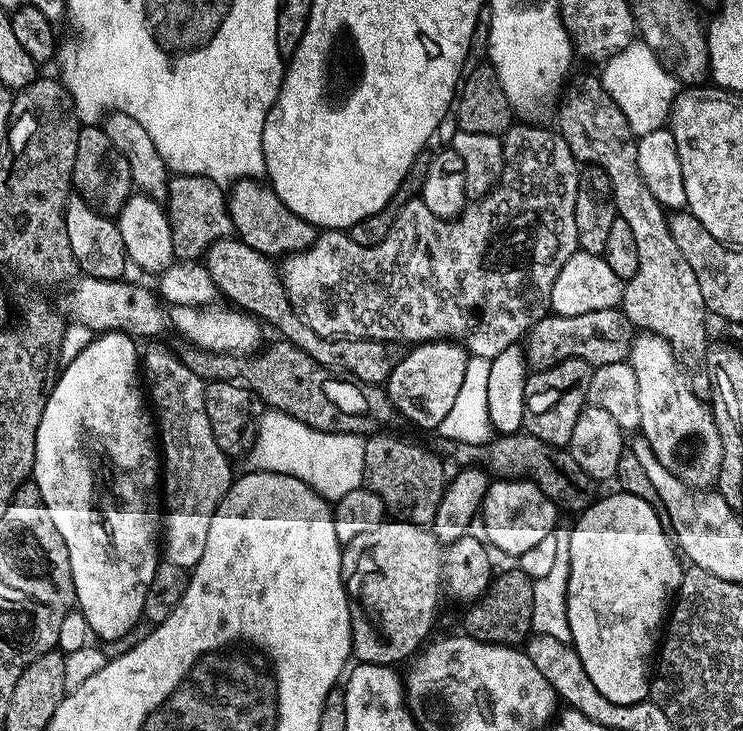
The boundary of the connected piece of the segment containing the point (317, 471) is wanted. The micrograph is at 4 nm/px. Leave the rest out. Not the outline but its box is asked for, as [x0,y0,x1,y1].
[247,410,365,502]

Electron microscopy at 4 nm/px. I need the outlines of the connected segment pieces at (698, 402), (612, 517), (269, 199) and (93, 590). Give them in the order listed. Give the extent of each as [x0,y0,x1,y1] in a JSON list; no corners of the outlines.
[[627,331,724,490],[566,492,686,706],[227,179,318,258],[31,332,162,642]]

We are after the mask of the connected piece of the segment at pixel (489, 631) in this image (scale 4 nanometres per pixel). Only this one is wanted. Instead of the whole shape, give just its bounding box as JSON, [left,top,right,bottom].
[463,570,534,646]

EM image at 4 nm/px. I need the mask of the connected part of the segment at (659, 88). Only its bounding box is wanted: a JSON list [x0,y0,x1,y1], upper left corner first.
[600,40,680,137]

